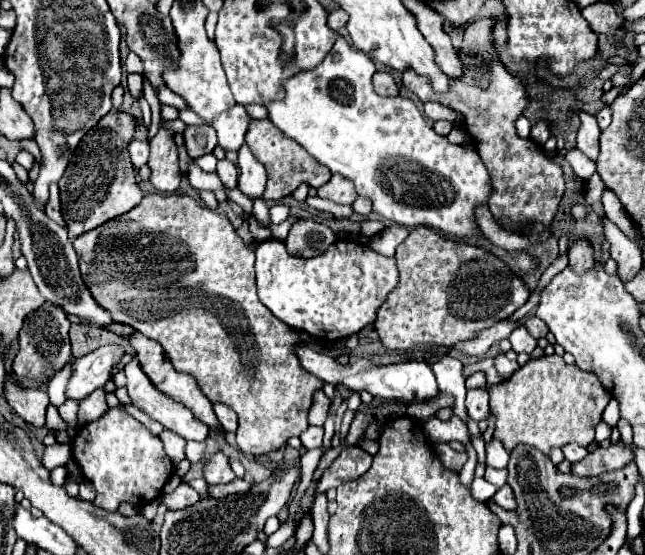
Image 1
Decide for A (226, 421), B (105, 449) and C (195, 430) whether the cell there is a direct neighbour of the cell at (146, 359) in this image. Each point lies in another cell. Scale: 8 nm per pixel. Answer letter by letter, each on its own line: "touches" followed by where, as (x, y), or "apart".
A: touches (216, 417)
B: apart
C: touches (170, 396)

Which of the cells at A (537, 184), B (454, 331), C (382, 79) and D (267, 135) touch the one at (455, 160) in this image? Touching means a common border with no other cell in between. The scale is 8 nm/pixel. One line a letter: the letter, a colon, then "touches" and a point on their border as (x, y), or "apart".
A: touches (487, 172)
B: touches (440, 232)
C: touches (375, 91)
D: touches (287, 136)

